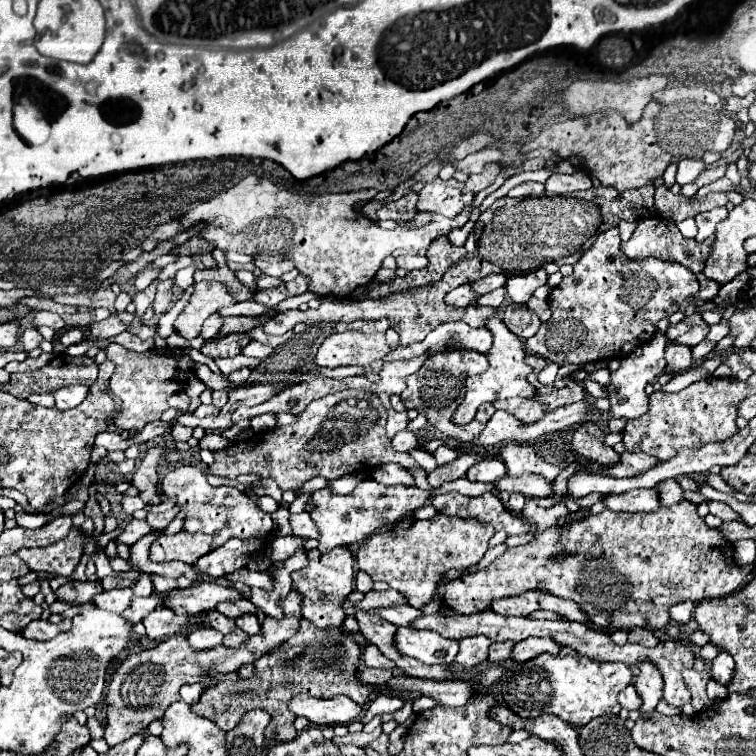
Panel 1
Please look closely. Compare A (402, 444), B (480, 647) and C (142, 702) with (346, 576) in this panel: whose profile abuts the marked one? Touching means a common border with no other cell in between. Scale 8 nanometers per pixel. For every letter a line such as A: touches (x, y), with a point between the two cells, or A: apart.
A: apart
B: apart
C: touches (300, 601)

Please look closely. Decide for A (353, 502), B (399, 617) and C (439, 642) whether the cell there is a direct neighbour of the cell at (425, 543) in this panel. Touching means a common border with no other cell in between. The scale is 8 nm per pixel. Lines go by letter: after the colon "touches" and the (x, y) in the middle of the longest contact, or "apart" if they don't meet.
A: touches (375, 533)
B: touches (413, 606)
C: apart

